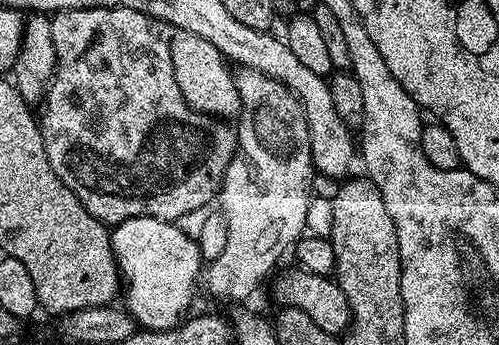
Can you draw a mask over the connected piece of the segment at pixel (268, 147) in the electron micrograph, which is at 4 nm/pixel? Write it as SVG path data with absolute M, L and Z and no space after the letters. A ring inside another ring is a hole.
M244 68L238 69L236 71L235 77L237 79L237 93L236 97L239 99L239 114L241 110L241 123L238 124L238 126L235 126L235 137L237 140L237 151L233 154L233 159L231 160L231 164L229 167L225 170L225 178L223 181L221 181L221 192L219 195L219 203L221 202L220 209L223 211L225 215L225 223L227 224L227 248L223 248L223 252L219 252L219 256L216 258L215 261L208 263L207 266L207 277L204 279L203 286L205 289L205 286L207 289L209 289L209 294L213 298L218 298L221 302L241 302L244 300L244 298L249 298L252 296L253 293L256 292L257 289L261 286L261 281L264 280L265 277L268 276L269 273L272 272L273 269L277 266L277 261L280 260L281 257L284 256L285 253L290 253L291 247L296 243L297 239L302 237L306 233L306 226L305 221L307 220L307 210L308 210L308 204L311 199L311 195L314 193L313 191L313 179L315 177L315 171L313 169L313 153L311 152L311 144L309 143L309 122L307 119L305 119L305 112L301 109L300 102L297 101L297 95L293 93L293 91L288 90L285 85L283 85L281 82L276 82L273 78L268 78L263 72L259 72L258 70L247 70Z

